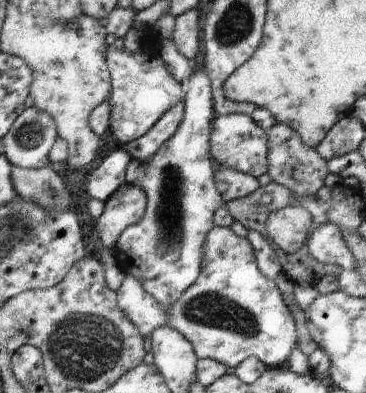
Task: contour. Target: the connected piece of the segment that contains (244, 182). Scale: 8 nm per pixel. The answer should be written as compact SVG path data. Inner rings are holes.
M214 164L214 182L216 190L222 194L226 204L228 201L242 199L254 194L260 188L259 181L252 176L236 172L236 170Z

